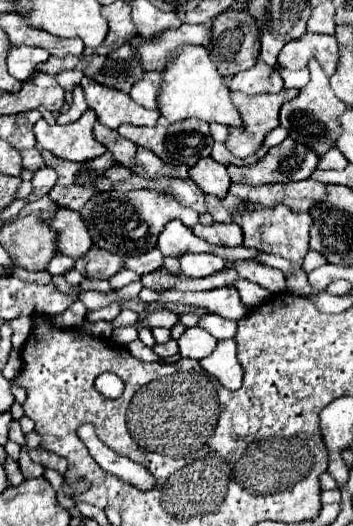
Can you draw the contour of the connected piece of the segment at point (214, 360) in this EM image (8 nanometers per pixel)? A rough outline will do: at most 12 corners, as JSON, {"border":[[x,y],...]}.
{"border":[[233,339],[199,361],[223,387],[239,389],[243,367]]}

